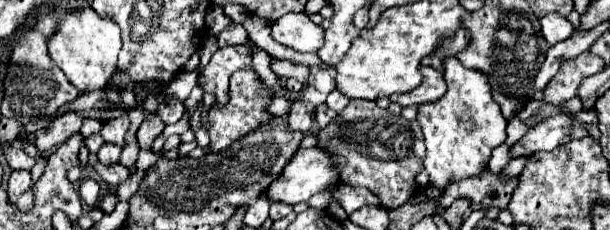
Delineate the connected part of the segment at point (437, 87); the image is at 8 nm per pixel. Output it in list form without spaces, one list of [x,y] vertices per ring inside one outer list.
[[[420,66],[420,72],[424,76],[422,84],[416,90],[410,90],[408,94],[392,94],[392,102],[400,106],[412,106],[412,104],[424,104],[434,102],[446,92],[446,82],[442,80],[442,74],[438,70],[432,70],[428,66]]]

